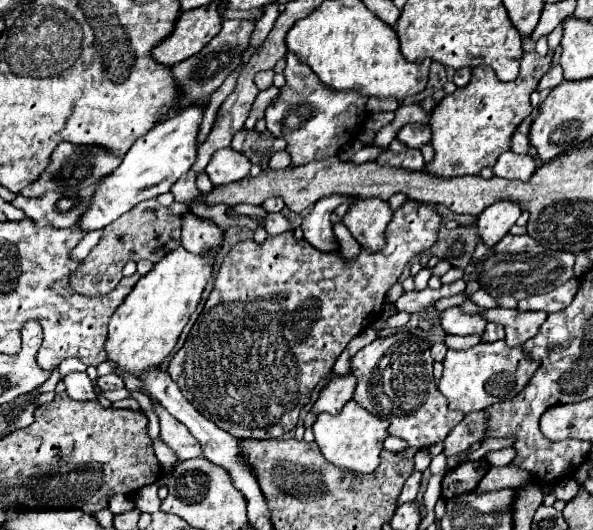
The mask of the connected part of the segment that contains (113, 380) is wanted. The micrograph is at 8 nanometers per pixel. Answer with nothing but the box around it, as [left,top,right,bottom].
[98,374,124,390]

